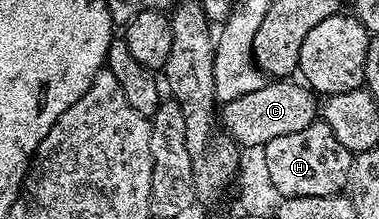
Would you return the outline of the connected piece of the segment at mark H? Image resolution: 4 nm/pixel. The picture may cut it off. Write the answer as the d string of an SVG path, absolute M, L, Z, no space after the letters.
M316 121L297 133L276 137L263 147L270 179L283 197L329 197L348 186L353 152L333 137L333 129L327 123Z

